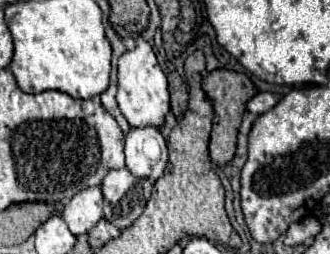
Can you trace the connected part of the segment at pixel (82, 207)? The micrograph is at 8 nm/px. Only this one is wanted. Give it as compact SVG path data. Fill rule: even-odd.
M99 185L79 191L63 207L63 219L73 235L87 233L91 227L99 223L101 217L103 217L103 195Z

